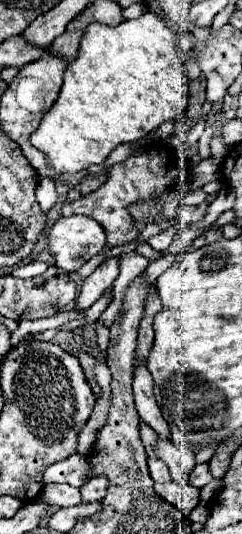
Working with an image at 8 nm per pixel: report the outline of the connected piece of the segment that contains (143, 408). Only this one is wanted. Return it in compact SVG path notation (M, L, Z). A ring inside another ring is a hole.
M146 365L136 367L136 371L134 371L134 403L136 403L136 411L138 411L140 419L158 433L158 439L172 441L172 437L168 437L168 423L164 421L158 405L154 403L152 389L154 389L154 383L152 383L152 375L150 375L148 367Z

